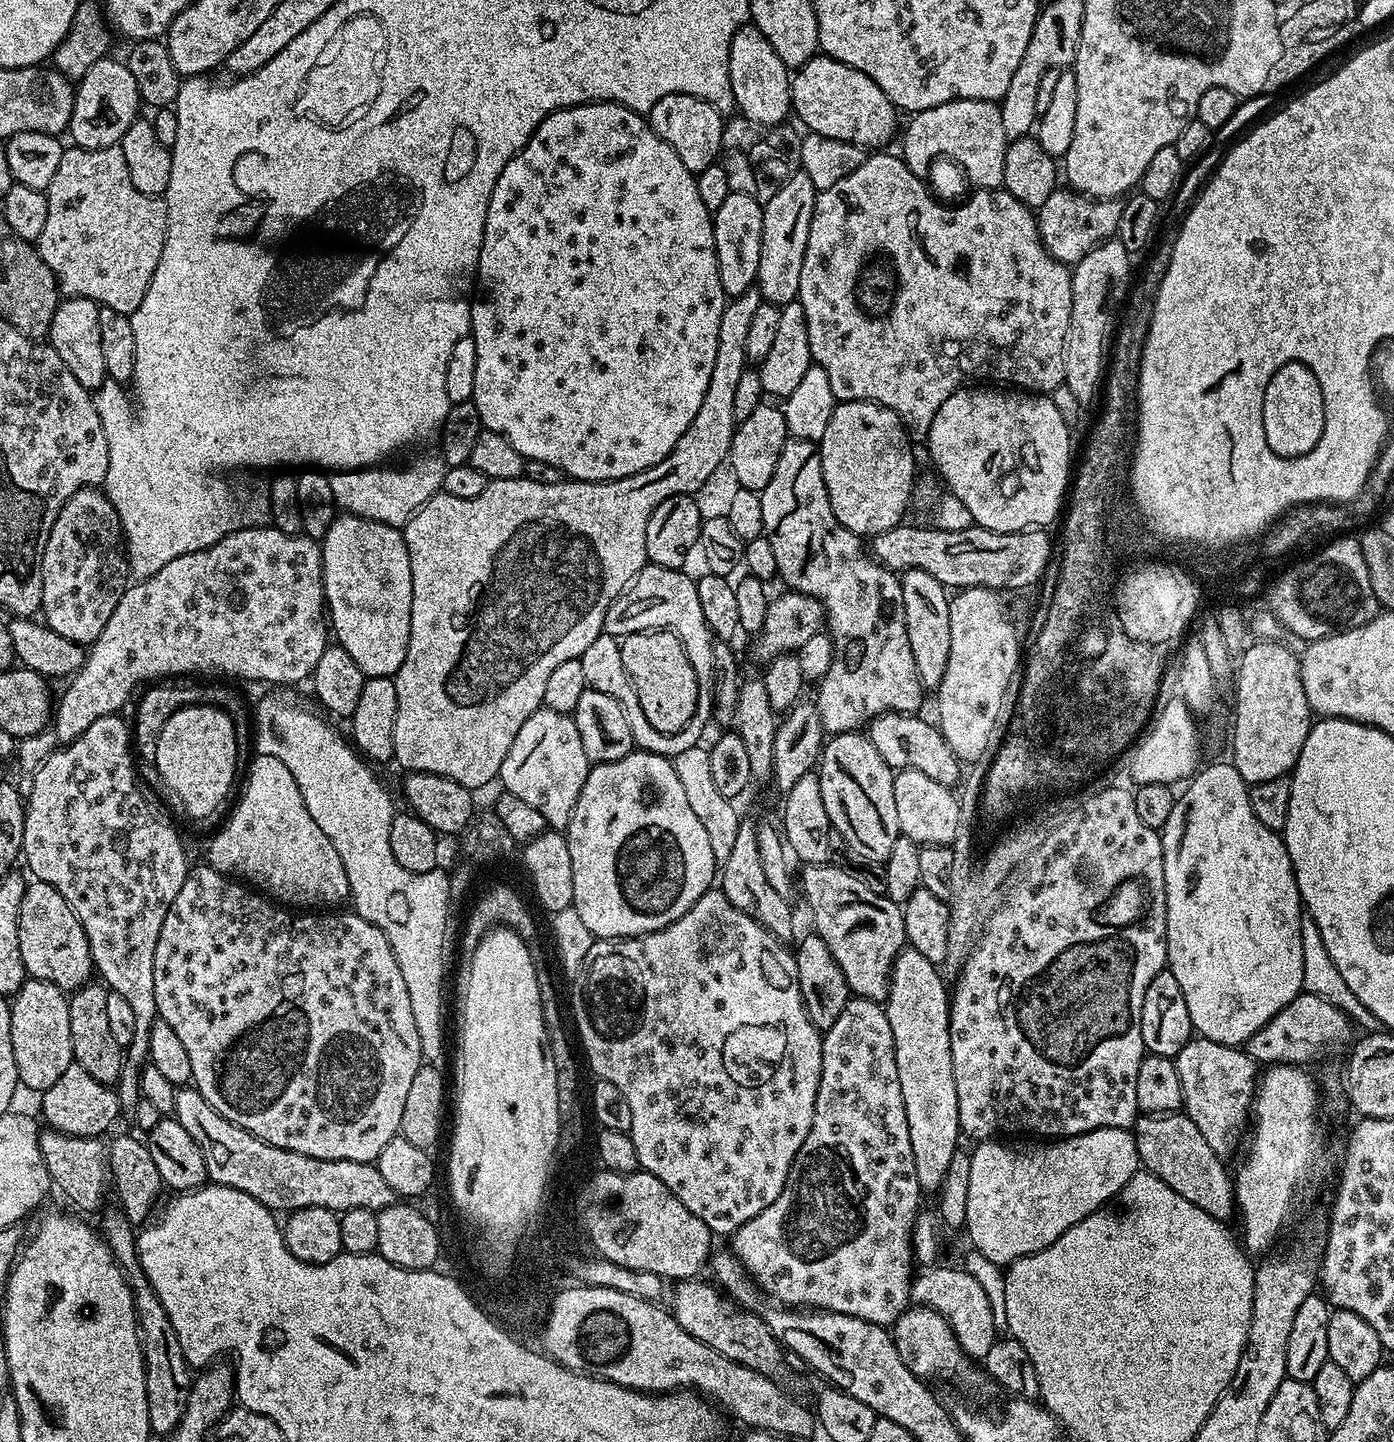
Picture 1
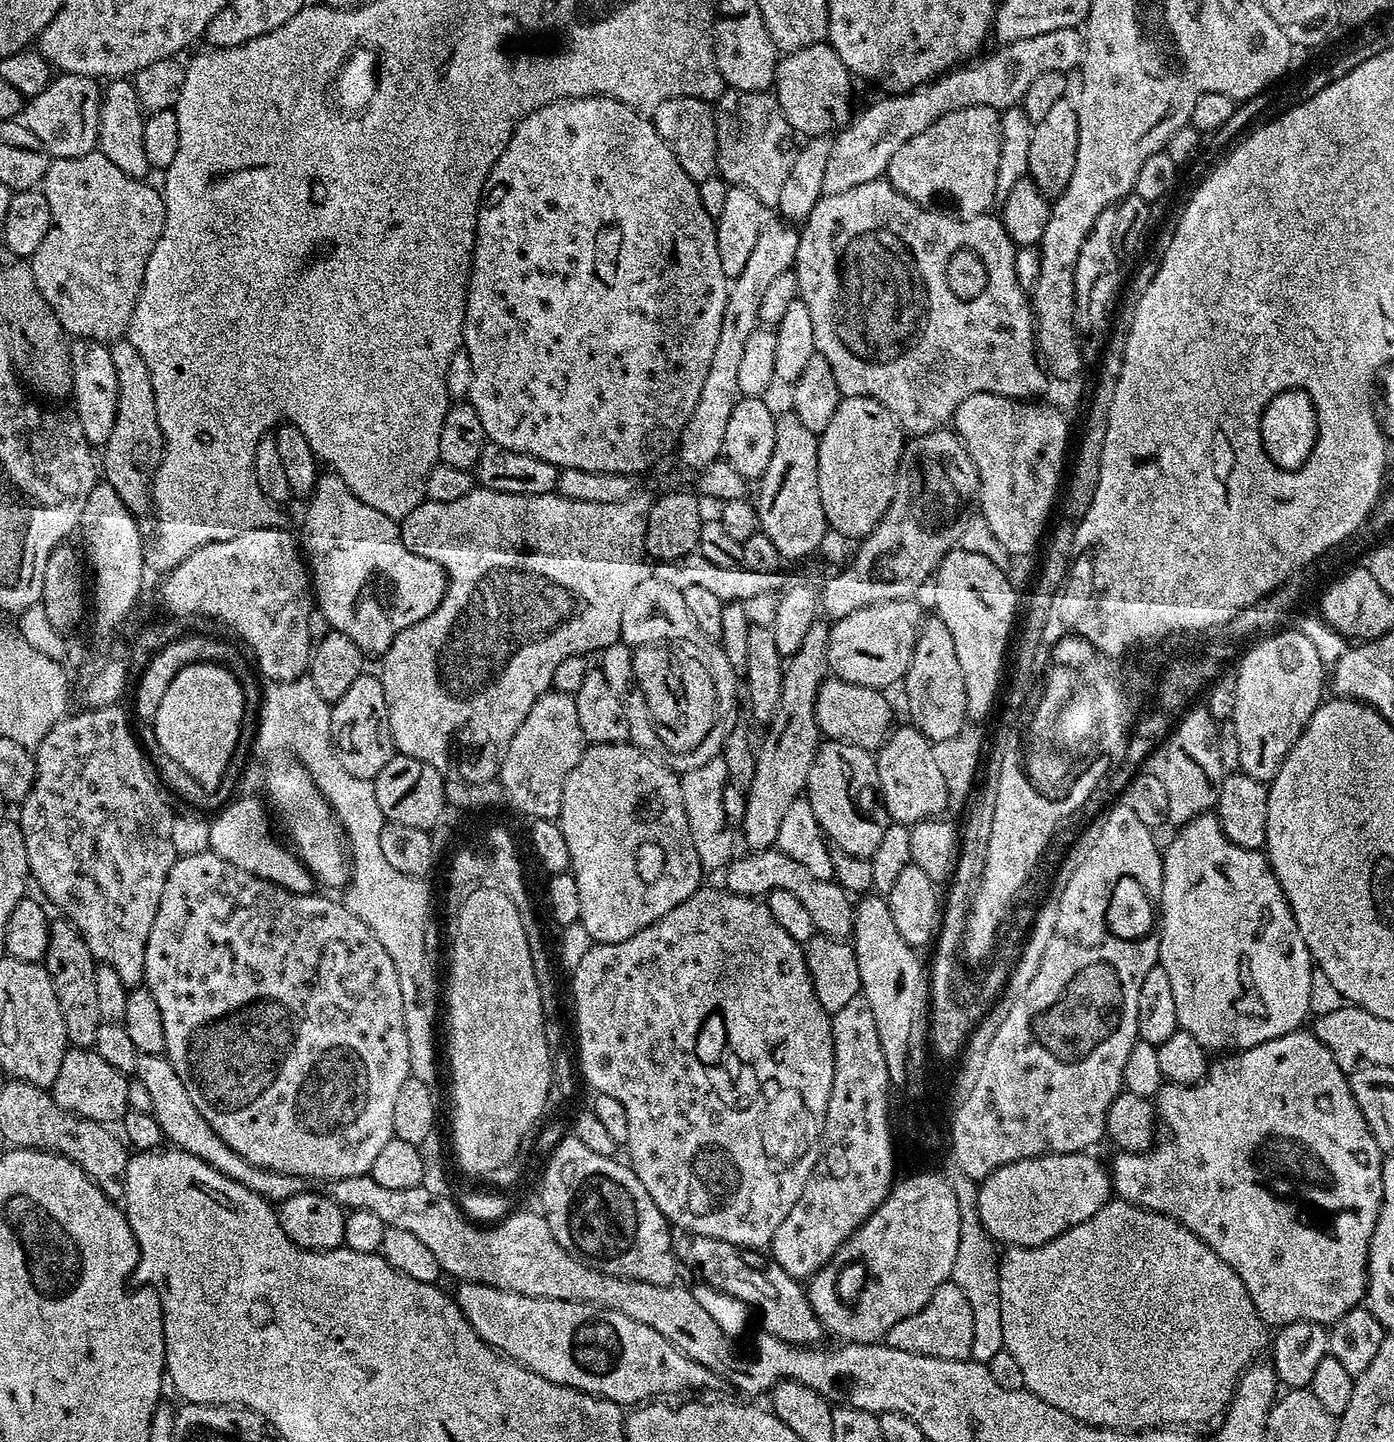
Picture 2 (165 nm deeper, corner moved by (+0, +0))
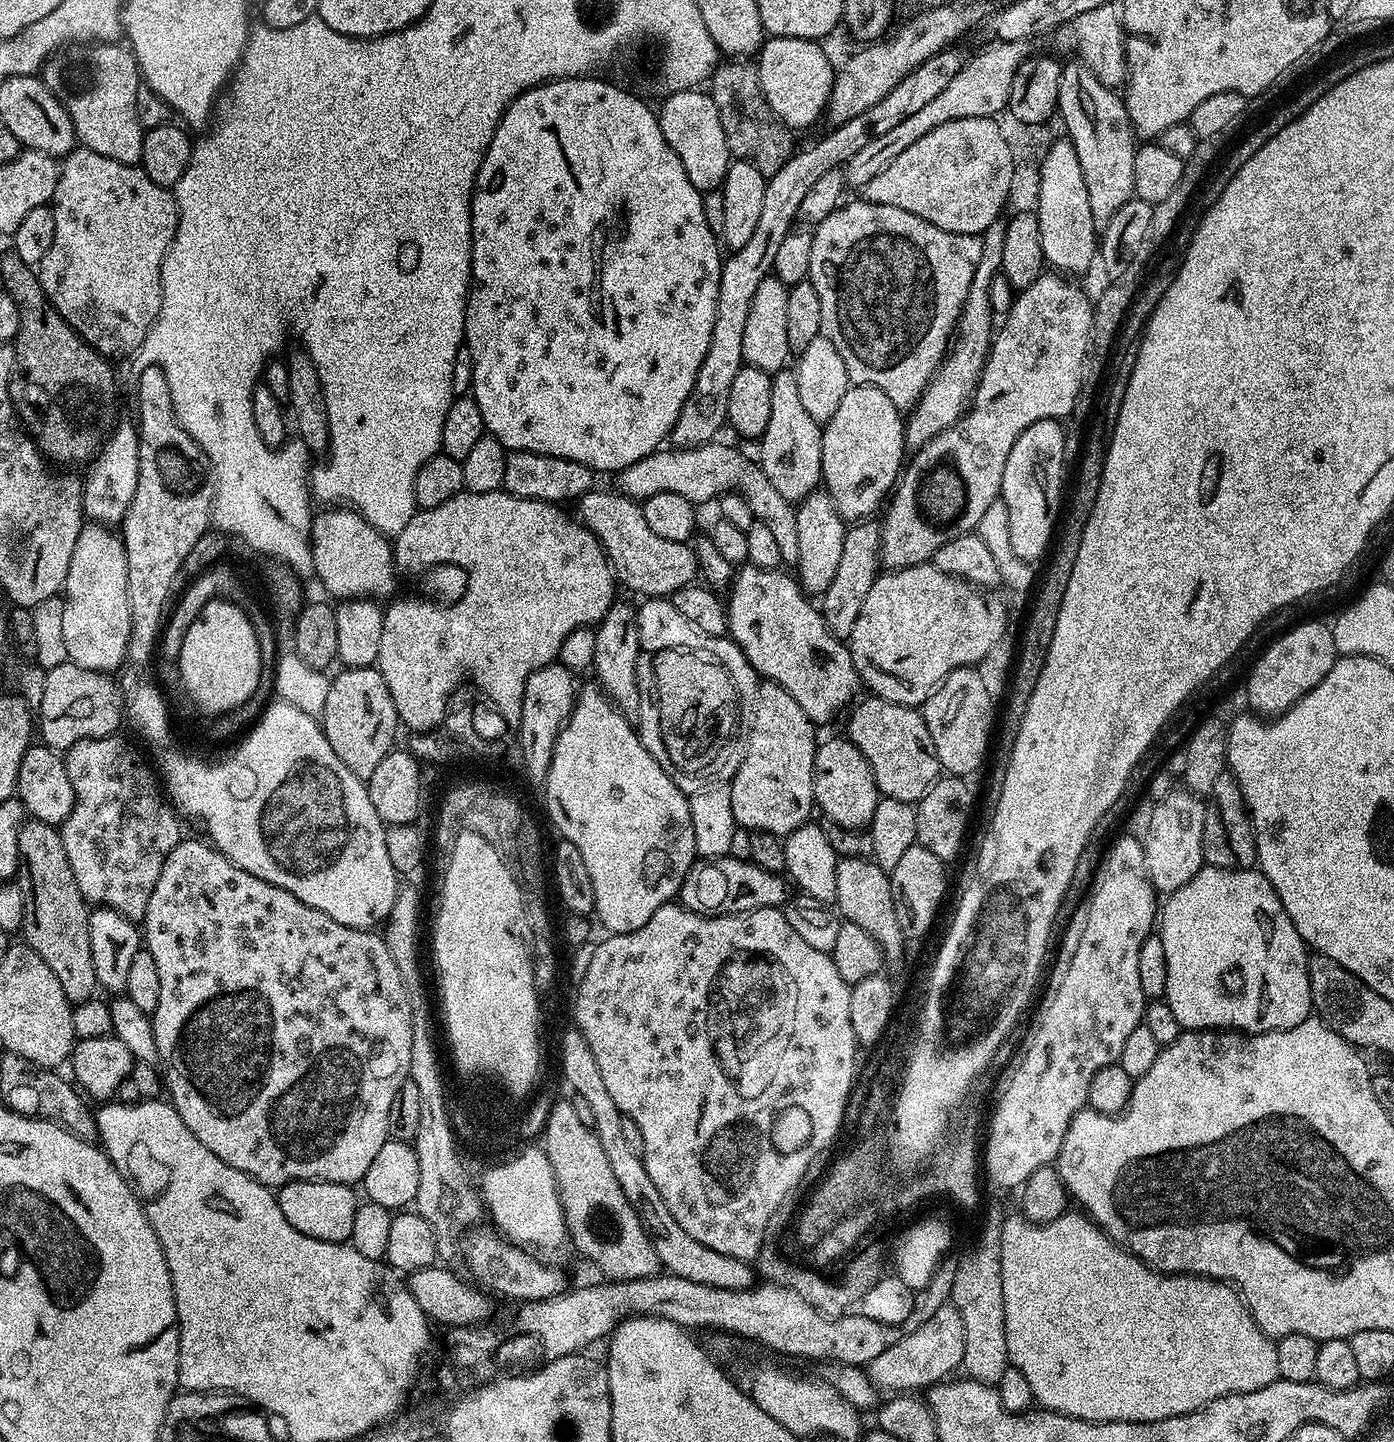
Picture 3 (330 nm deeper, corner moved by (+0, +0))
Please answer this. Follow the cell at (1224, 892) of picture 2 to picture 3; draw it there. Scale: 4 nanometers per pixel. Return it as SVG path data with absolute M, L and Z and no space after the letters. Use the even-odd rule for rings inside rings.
M1203 866L1200 868L1184 886L1163 901L1162 911L1158 916L1158 935L1162 938L1162 946L1166 950L1166 990L1163 999L1174 1014L1176 1021L1180 1023L1181 1029L1235 1030L1245 1034L1259 1034L1261 1032L1281 1032L1298 1026L1298 1022L1309 1019L1313 1011L1310 998L1310 974L1308 973L1310 949L1298 934L1294 922L1290 922L1290 914L1286 914L1274 886L1270 886L1263 872L1255 867L1213 868Z

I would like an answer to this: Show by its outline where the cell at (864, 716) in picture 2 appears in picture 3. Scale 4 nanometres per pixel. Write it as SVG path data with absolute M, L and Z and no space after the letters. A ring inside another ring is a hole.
M741 567L726 596L728 632L761 678L782 686L790 698L794 698L794 702L806 710L806 718L810 718L817 726L823 726L830 723L840 711L843 713L857 699L856 691L862 688L862 681L856 673L847 643L830 634L819 607L807 599L811 600L795 579L788 580L784 570Z

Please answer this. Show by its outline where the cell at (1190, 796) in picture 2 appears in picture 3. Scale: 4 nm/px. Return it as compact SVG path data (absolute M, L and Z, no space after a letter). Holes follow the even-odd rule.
M1173 788L1166 799L1153 805L1142 843L1147 873L1157 893L1172 895L1186 884L1204 866L1202 831L1205 826L1205 803L1185 788Z

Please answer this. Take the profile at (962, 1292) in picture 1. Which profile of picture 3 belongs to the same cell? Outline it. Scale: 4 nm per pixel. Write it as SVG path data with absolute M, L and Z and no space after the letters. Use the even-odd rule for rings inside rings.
M947 1302L935 1311L934 1316L922 1322L917 1328L904 1332L905 1336L898 1340L893 1339L888 1343L885 1350L878 1358L866 1366L868 1377L872 1379L872 1383L881 1389L890 1388L890 1392L894 1394L903 1393L905 1390L927 1390L934 1384L941 1383L945 1378L951 1377L955 1368L959 1369L964 1362L966 1354L966 1326L962 1326L962 1314L958 1314L956 1307Z

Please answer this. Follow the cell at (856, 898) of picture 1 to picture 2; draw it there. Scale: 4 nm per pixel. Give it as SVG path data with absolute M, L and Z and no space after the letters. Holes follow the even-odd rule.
M775 846L765 848L763 852L749 851L744 855L748 856L737 855L723 873L723 876L725 875L723 883L726 885L727 891L739 896L760 898L773 892L775 888L790 890L810 910L816 927L821 933L848 934L853 931L853 901L848 901L849 893L835 879L818 878L806 866L802 866L802 862L796 862L794 858L790 858Z

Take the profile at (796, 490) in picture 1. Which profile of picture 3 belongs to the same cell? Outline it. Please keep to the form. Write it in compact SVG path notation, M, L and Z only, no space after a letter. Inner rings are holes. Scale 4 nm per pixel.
M785 370L772 376L770 386L770 422L766 422L764 435L759 437L760 468L770 478L771 485L791 502L804 500L821 483L822 426L810 418L798 394L798 378L795 371Z

